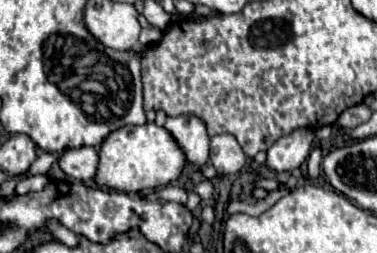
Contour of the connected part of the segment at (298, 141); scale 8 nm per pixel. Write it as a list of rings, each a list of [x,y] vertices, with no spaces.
[[[298,128],[272,144],[272,148],[268,150],[266,164],[276,172],[294,170],[308,158],[312,142],[314,142],[314,130]]]

